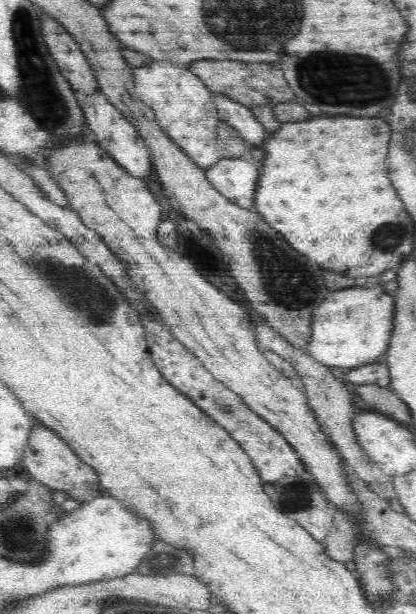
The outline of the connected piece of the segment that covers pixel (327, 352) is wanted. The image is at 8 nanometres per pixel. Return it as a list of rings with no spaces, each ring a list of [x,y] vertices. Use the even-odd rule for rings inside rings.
[[[380,284],[339,289],[314,309],[312,332],[303,349],[327,367],[352,369],[382,361],[392,334],[394,309],[394,297],[384,292]]]

